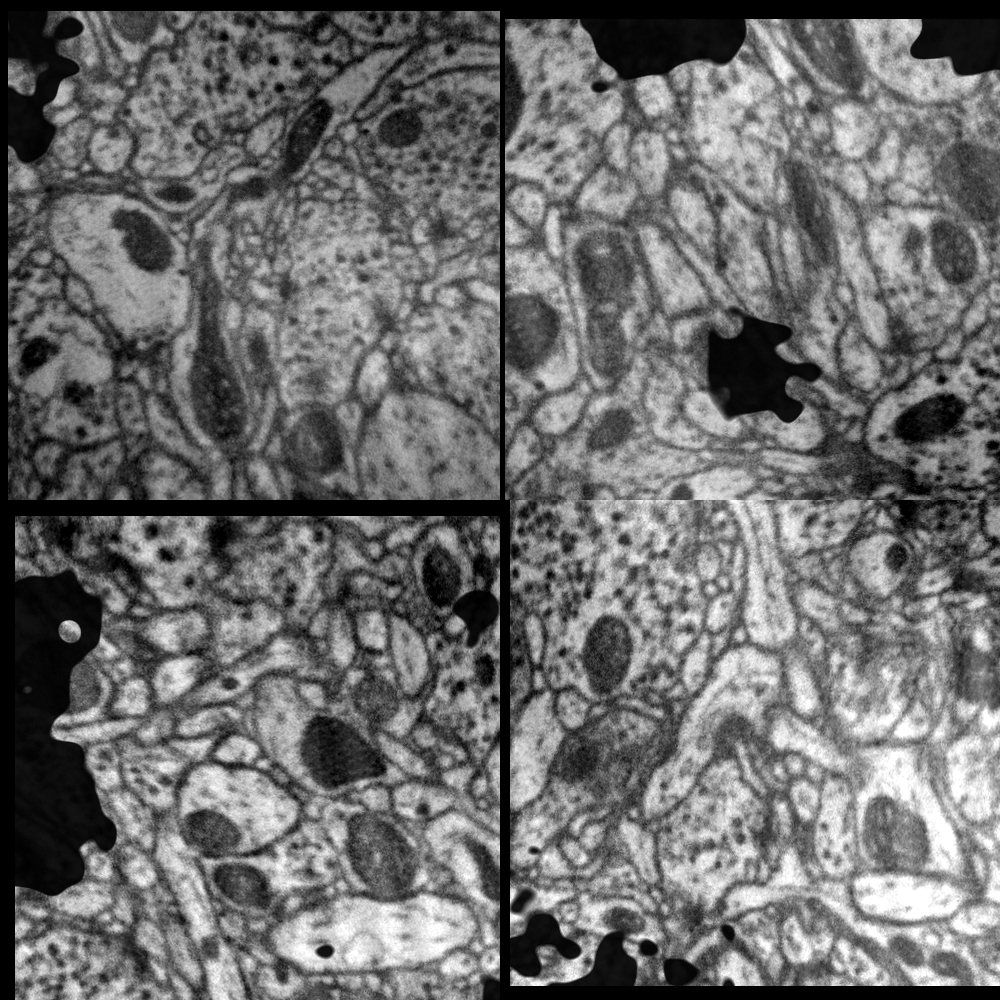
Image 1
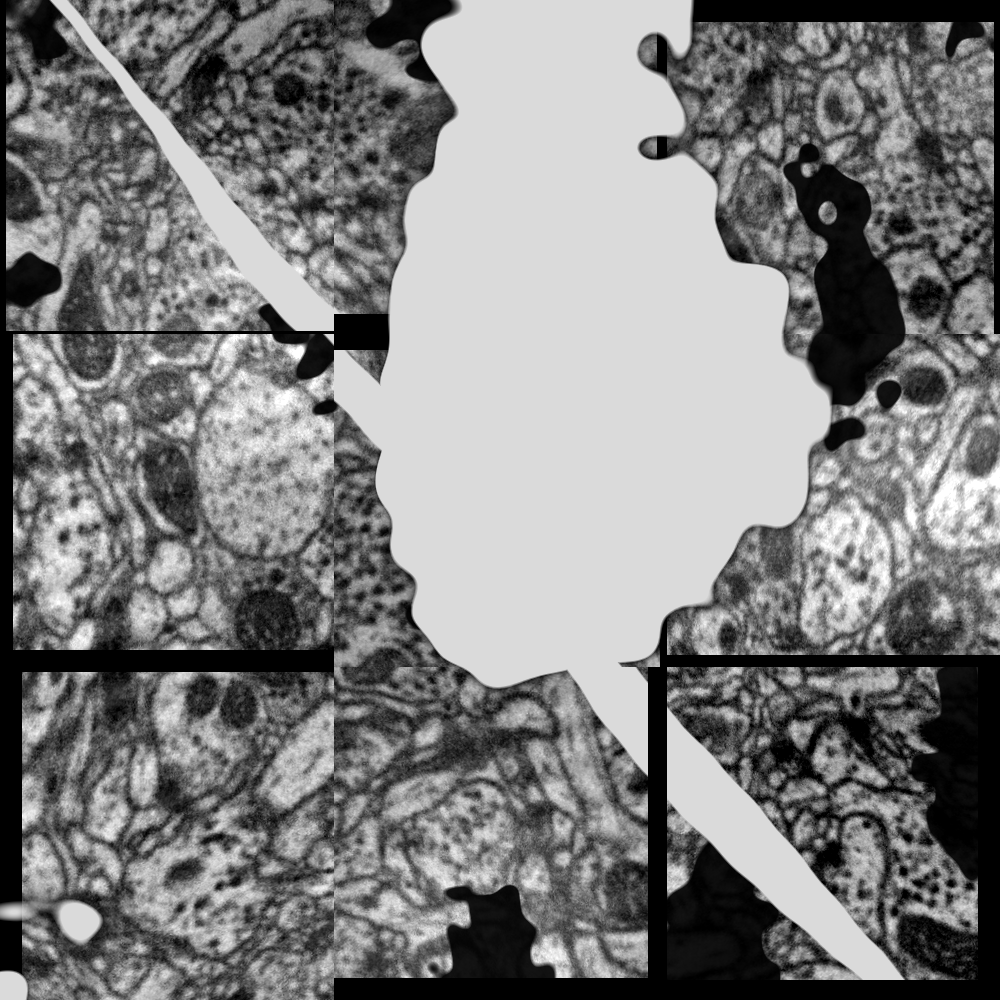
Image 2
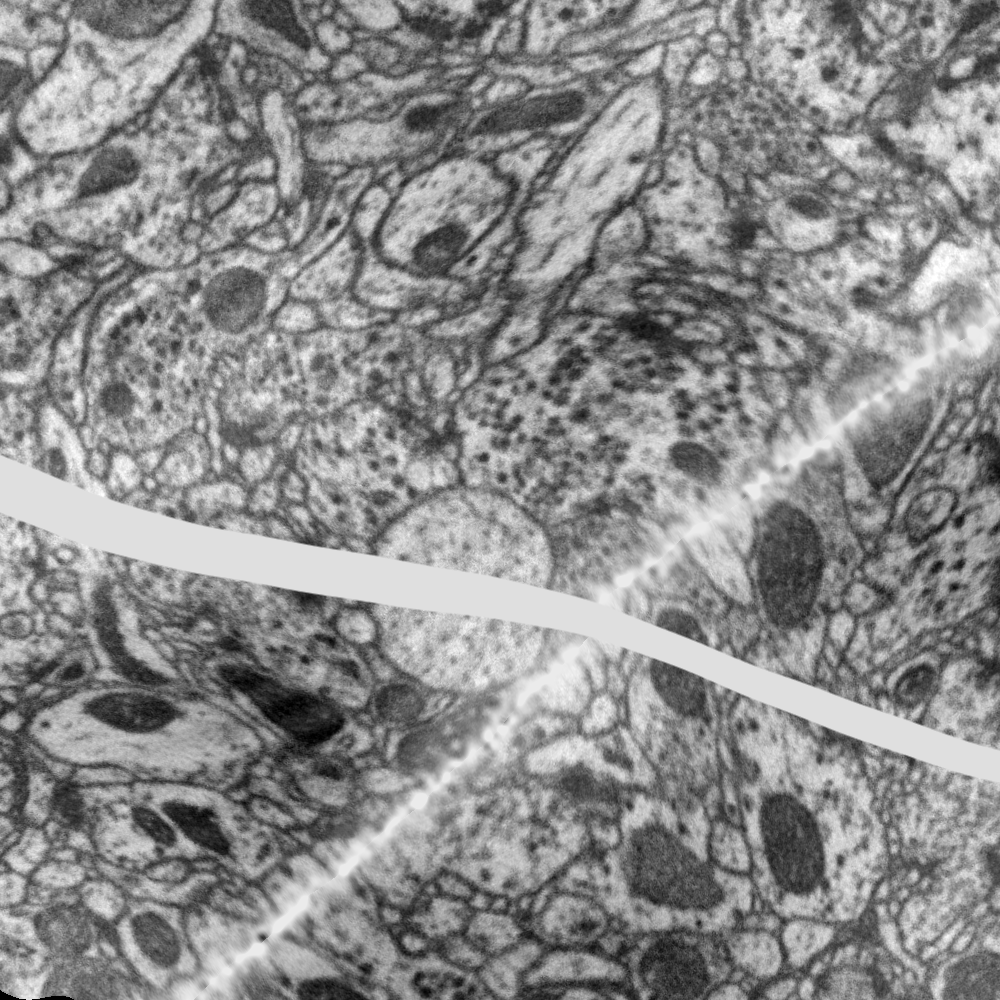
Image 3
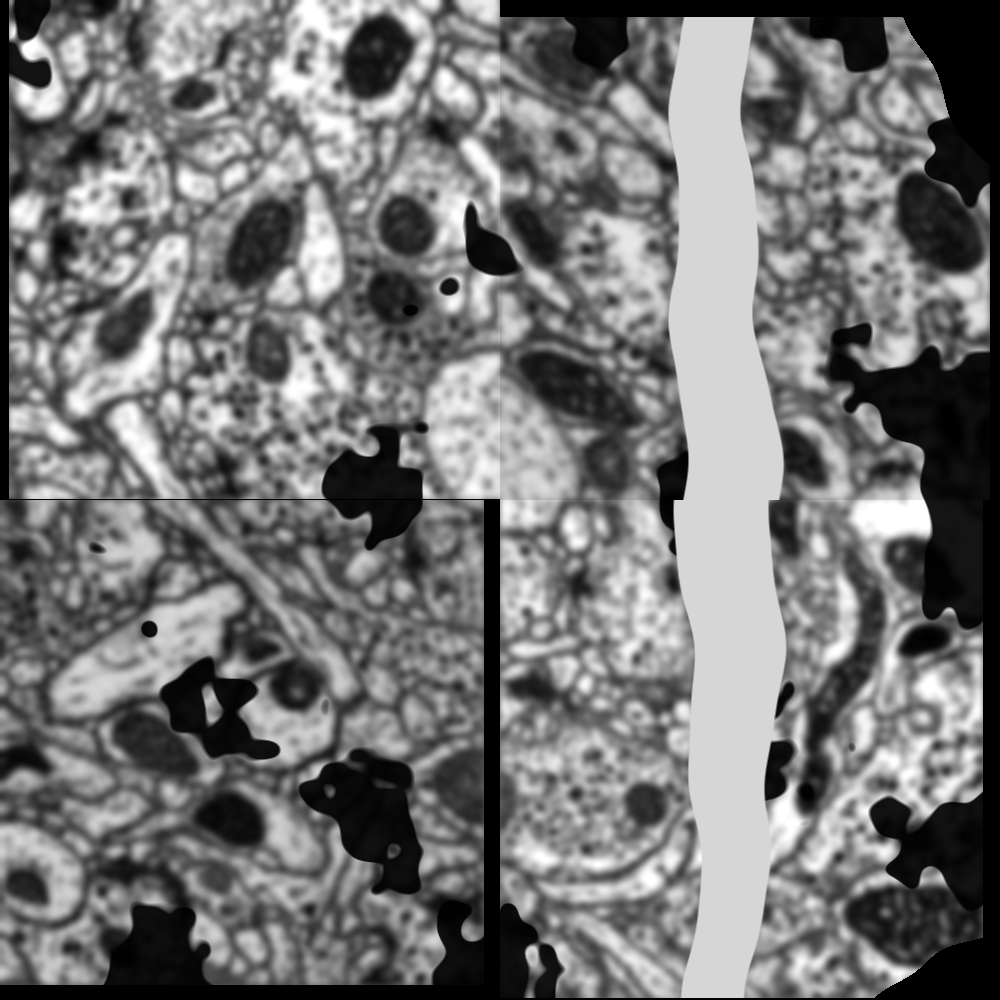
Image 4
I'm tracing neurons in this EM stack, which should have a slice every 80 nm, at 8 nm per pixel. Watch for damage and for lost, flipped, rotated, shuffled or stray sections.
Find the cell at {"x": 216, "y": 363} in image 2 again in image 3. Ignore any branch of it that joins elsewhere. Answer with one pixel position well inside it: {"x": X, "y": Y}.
{"x": 356, "y": 624}

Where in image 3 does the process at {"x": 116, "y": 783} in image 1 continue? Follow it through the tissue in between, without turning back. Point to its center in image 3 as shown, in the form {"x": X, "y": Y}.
{"x": 291, "y": 315}

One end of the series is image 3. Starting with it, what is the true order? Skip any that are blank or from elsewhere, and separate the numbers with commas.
3, 4, 1, 2

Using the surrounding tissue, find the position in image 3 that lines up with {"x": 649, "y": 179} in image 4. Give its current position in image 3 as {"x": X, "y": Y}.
{"x": 558, "y": 929}

